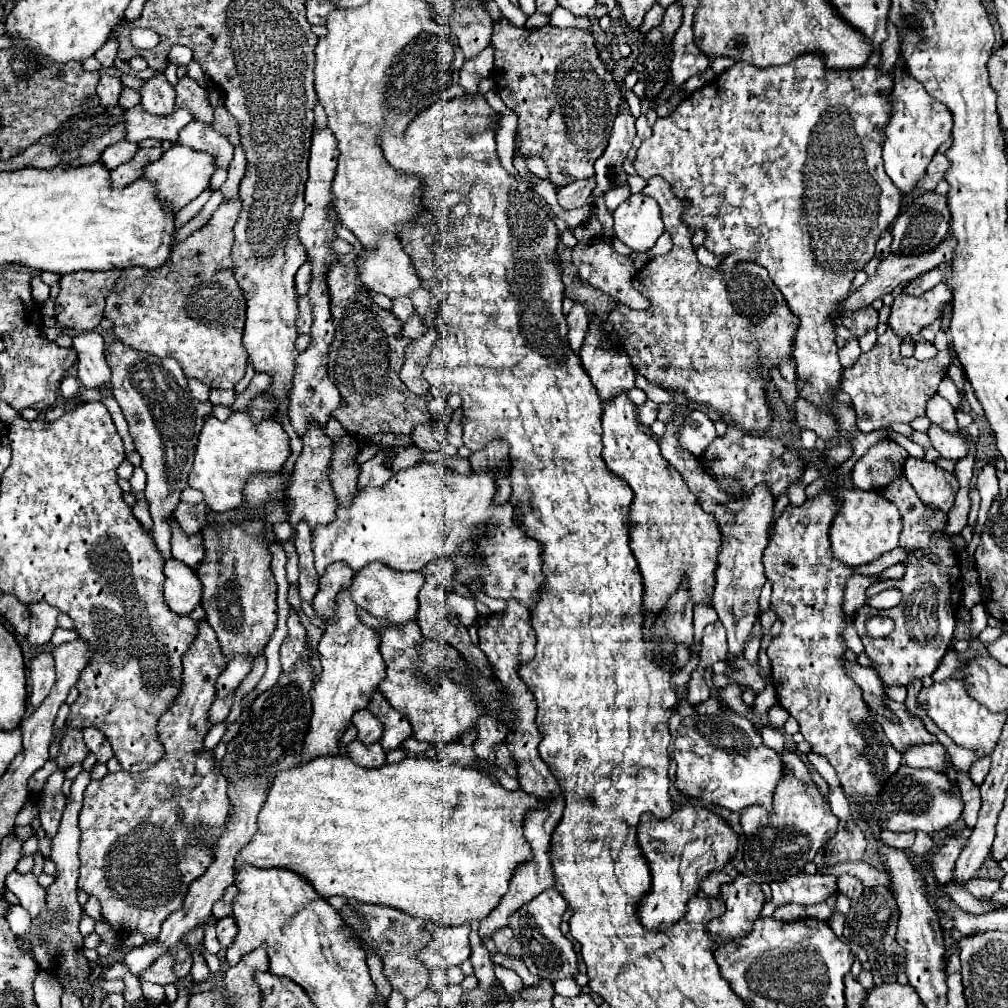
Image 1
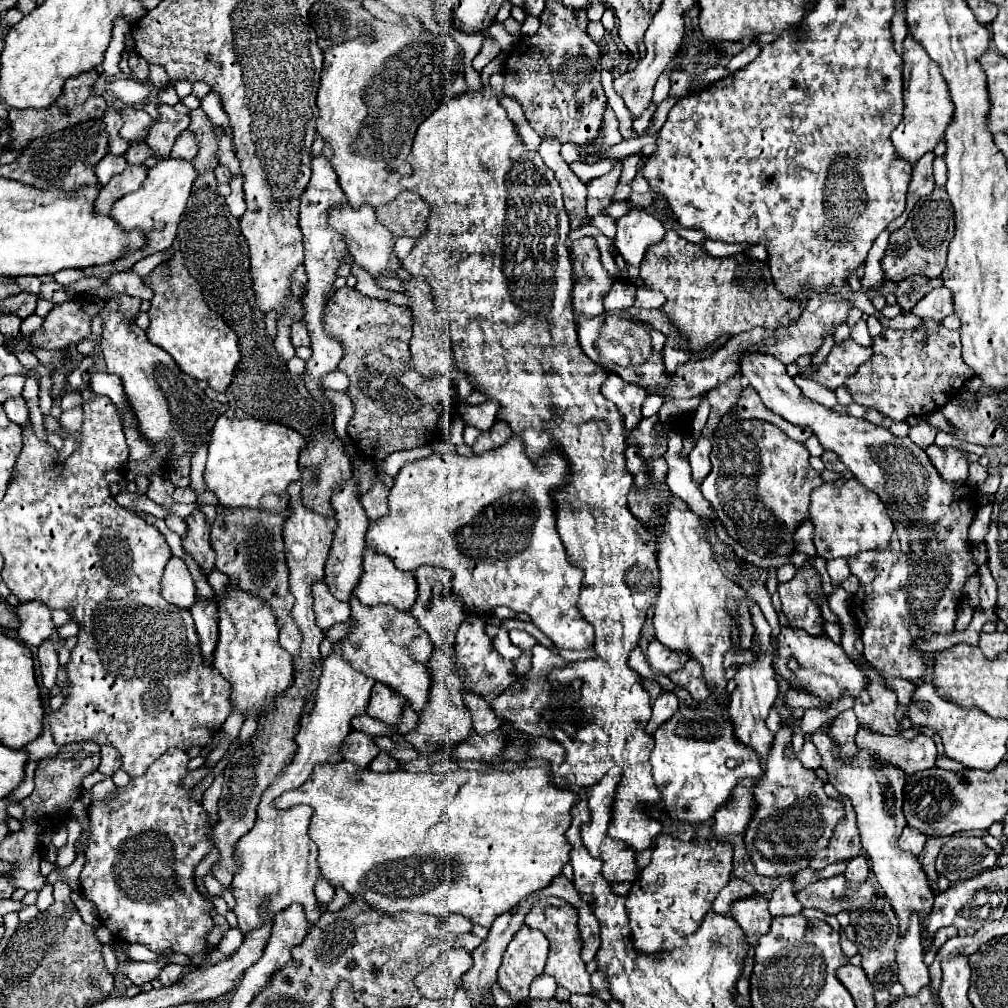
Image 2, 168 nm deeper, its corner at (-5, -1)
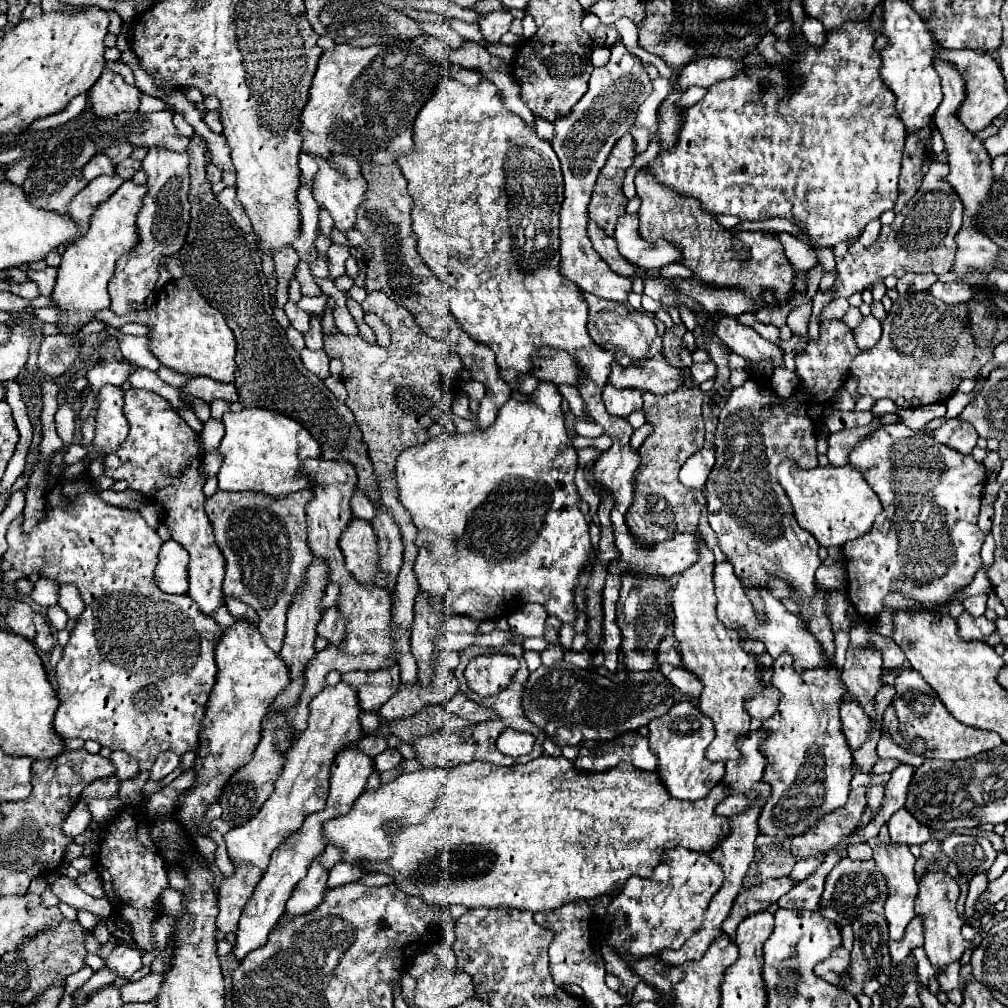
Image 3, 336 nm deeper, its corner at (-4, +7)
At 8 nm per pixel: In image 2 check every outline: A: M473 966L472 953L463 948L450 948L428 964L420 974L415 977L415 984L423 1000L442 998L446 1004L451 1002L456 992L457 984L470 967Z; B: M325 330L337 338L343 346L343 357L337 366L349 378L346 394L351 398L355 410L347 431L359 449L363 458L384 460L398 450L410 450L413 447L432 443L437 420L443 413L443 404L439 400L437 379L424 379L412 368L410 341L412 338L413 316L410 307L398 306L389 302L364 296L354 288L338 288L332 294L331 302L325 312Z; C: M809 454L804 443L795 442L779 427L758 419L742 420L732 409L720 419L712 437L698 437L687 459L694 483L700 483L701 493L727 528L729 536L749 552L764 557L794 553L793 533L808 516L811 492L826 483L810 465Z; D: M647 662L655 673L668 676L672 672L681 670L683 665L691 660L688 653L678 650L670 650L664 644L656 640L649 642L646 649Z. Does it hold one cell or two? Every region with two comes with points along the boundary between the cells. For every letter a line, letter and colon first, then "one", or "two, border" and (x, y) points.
A: one
B: one
C: two, border (710, 437), (710, 469), (699, 482)
D: one

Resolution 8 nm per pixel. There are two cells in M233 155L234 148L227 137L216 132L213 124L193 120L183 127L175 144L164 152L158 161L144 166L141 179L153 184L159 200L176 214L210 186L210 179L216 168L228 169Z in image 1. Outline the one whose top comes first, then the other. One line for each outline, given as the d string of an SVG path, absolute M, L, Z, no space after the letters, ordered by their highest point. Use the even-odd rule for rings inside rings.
M190 121L178 134L175 144L184 145L195 151L203 151L214 158L217 168L228 169L233 159L234 148L225 135L216 132L213 124Z
M173 144L158 161L155 160L144 166L141 179L153 184L153 190L159 200L168 210L176 214L210 186L210 179L216 168L217 165L214 164L214 158L210 154Z

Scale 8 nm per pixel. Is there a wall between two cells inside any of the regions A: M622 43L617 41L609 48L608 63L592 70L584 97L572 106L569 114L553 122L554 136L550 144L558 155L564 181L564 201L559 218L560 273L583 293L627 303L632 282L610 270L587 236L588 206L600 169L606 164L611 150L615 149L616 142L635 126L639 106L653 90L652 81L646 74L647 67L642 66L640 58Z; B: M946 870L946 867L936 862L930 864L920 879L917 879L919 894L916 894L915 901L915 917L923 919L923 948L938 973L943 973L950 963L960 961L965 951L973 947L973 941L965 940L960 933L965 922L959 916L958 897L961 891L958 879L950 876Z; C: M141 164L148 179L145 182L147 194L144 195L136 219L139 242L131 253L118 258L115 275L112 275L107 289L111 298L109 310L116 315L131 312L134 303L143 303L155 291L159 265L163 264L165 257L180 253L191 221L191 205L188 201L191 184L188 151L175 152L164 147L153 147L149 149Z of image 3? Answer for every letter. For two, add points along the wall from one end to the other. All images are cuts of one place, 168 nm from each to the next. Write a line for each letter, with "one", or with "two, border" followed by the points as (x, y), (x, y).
A: one
B: one
C: one

